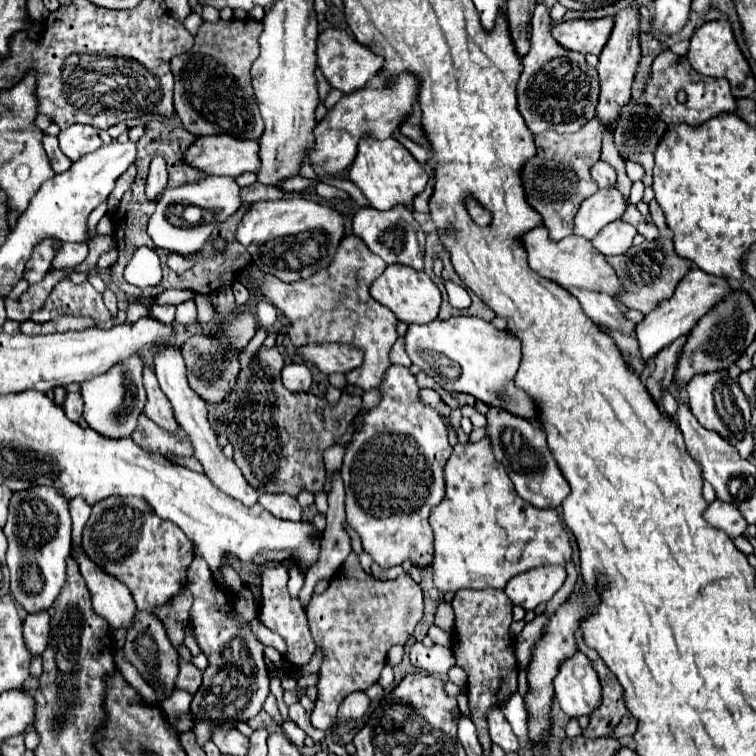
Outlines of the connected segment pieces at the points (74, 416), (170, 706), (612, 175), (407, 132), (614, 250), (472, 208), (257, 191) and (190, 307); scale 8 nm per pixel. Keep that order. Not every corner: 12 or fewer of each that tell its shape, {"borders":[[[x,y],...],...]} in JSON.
{"borders":[[[66,394],[62,410],[72,422],[82,416],[80,394]],[[174,690],[162,710],[174,726],[178,714],[190,710],[192,694]],[[594,164],[592,178],[598,188],[616,184],[616,172],[610,164]],[[414,104],[412,116],[400,126],[400,132],[430,150],[422,130],[422,110]],[[614,220],[592,244],[604,256],[624,254],[636,228]],[[466,198],[466,208],[474,222],[490,226],[490,212]],[[260,182],[240,190],[242,204],[284,198],[282,190]],[[194,301],[176,307],[175,320],[183,325],[196,323]]]}

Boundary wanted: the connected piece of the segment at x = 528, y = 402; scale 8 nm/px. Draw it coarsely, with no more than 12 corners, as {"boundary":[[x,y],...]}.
{"boundary":[[474,316],[412,324],[408,356],[444,390],[534,422],[522,344]]}

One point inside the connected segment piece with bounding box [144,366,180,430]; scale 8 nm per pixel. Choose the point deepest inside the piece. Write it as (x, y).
(158, 409)

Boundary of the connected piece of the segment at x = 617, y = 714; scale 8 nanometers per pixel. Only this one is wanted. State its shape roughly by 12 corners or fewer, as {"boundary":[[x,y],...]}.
{"boundary":[[592,662],[602,684],[602,704],[584,736],[612,734],[628,714],[624,690],[602,662]]}

